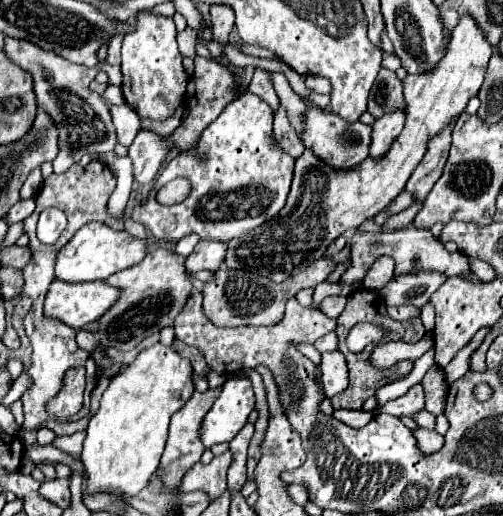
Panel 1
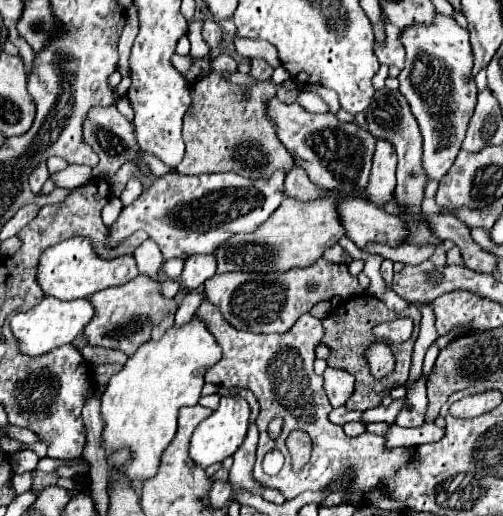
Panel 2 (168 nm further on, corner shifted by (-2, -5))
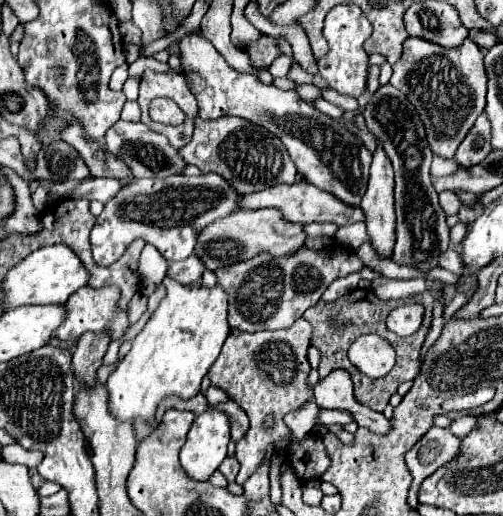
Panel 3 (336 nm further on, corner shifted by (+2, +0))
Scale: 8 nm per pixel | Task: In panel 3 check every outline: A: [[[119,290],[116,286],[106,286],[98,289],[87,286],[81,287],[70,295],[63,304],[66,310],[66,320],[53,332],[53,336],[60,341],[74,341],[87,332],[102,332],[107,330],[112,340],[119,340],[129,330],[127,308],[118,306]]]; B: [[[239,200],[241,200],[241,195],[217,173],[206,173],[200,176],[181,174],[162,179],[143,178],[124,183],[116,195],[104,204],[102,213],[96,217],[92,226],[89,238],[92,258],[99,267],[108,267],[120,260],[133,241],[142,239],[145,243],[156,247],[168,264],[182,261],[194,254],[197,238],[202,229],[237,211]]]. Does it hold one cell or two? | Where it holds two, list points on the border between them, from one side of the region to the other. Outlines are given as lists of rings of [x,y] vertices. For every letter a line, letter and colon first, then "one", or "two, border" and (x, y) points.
A: one
B: one

